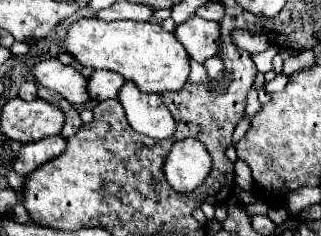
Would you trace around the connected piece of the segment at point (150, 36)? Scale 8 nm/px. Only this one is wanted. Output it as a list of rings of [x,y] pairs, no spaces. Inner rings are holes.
[[[85,17],[73,23],[63,39],[63,49],[71,53],[83,67],[109,69],[137,83],[145,93],[179,91],[189,79],[189,55],[173,33],[167,33],[153,21],[99,21]]]

